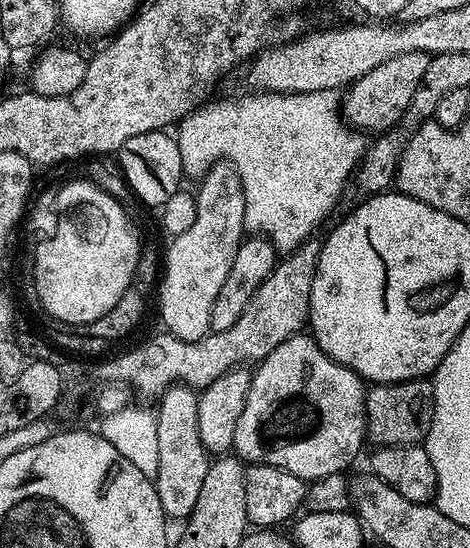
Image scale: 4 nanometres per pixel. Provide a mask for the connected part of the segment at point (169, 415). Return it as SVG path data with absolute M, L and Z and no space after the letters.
M178 384L169 386L155 406L159 428L159 468L155 485L159 492L159 504L163 504L163 512L169 520L188 519L195 508L195 500L199 500L199 491L203 488L211 461L209 451L203 448L203 440L199 440L198 397L196 389Z

